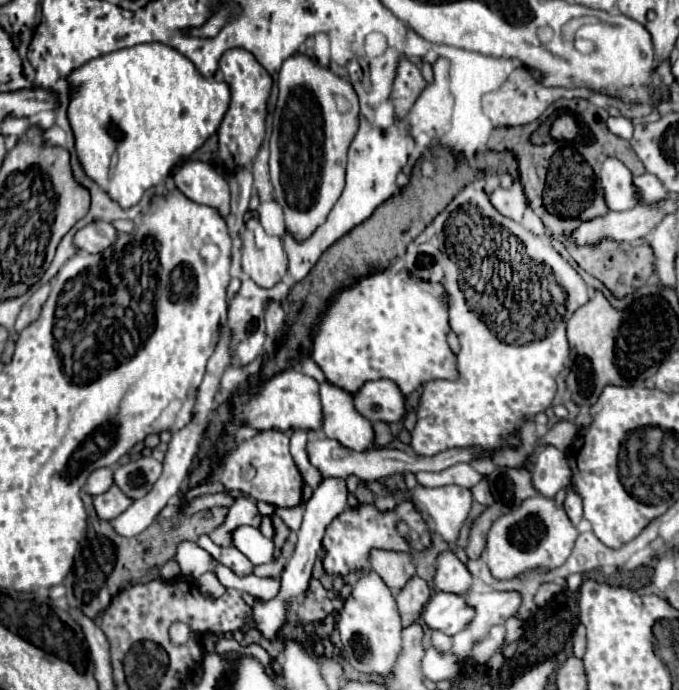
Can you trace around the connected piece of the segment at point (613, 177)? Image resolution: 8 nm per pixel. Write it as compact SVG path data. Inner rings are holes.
M606 158L600 180L610 210L630 210L638 204L638 190L634 190L632 172L620 160Z

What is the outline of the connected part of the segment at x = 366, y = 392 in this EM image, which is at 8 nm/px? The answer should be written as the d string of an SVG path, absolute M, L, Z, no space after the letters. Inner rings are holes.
M390 380L366 382L366 386L358 390L358 394L352 394L352 400L356 412L370 422L398 422L406 412L404 396Z

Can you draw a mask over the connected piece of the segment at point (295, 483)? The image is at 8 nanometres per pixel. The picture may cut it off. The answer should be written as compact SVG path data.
M264 430L258 436L244 440L224 460L220 482L226 488L226 492L240 490L250 494L254 500L262 500L278 508L298 506L302 502L304 480L290 456L288 444L290 438L280 430Z

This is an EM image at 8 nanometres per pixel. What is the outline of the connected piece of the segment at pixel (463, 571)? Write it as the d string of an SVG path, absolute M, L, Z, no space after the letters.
M444 550L438 554L436 574L434 574L436 590L466 594L470 582L472 582L472 574L468 572L466 564L462 564L452 550Z

